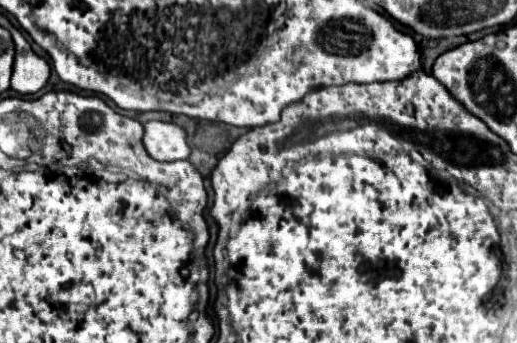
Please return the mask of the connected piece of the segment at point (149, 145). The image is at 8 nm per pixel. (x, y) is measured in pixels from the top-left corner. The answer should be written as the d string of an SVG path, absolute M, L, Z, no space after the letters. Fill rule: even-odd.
M147 122L143 146L147 154L159 162L185 160L191 154L185 140L185 130L173 122Z

